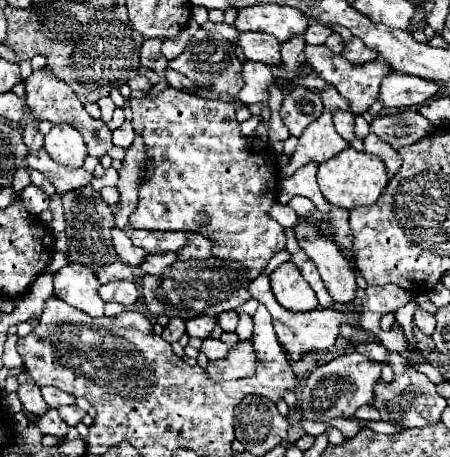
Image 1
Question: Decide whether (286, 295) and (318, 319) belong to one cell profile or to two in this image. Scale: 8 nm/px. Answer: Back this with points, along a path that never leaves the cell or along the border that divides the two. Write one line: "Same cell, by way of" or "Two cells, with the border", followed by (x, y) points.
Two cells, with the border (269, 277), (274, 297), (288, 311), (305, 313), (309, 310), (316, 310), (319, 306)

